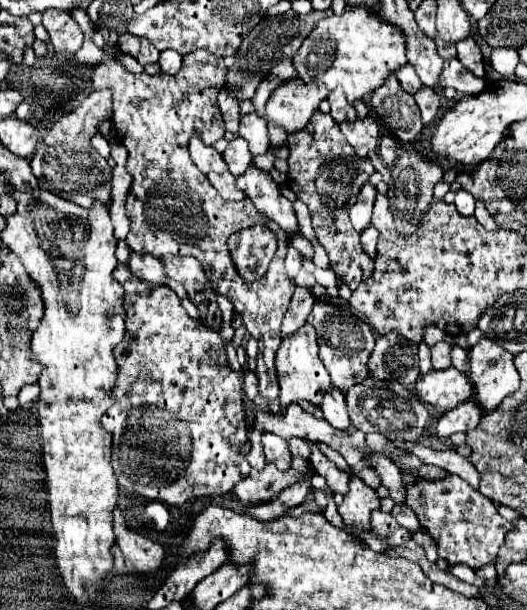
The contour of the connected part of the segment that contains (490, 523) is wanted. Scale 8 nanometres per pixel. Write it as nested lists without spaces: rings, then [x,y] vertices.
[[[451,474],[437,482],[417,480],[407,488],[407,506],[417,514],[421,526],[433,536],[443,560],[449,564],[467,564],[473,570],[495,562],[505,534],[511,530],[511,522],[497,512],[493,500],[479,494],[463,478]]]

